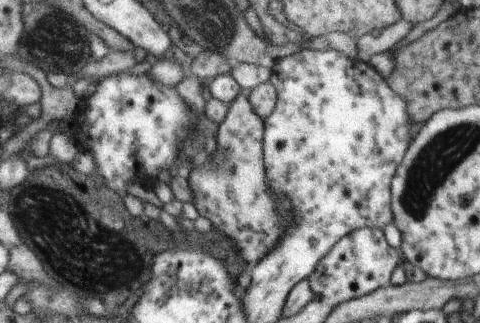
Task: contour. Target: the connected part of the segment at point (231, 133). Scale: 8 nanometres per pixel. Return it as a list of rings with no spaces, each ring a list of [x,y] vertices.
[[[245,89],[232,104],[226,120],[219,125],[216,149],[211,154],[214,158],[224,158],[224,162],[212,162],[212,172],[210,166],[202,166],[196,178],[189,178],[190,188],[196,192],[194,207],[214,222],[214,228],[234,238],[248,264],[254,264],[278,240],[280,224],[286,218],[280,214],[280,202],[266,190],[262,166],[263,119],[252,110]]]

